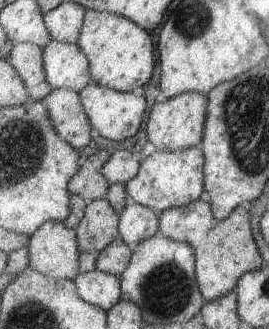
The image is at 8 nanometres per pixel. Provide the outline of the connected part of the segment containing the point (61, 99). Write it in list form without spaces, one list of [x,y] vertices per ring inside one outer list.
[[[51,89],[41,100],[53,130],[76,152],[86,152],[91,125],[78,93],[71,89]]]

